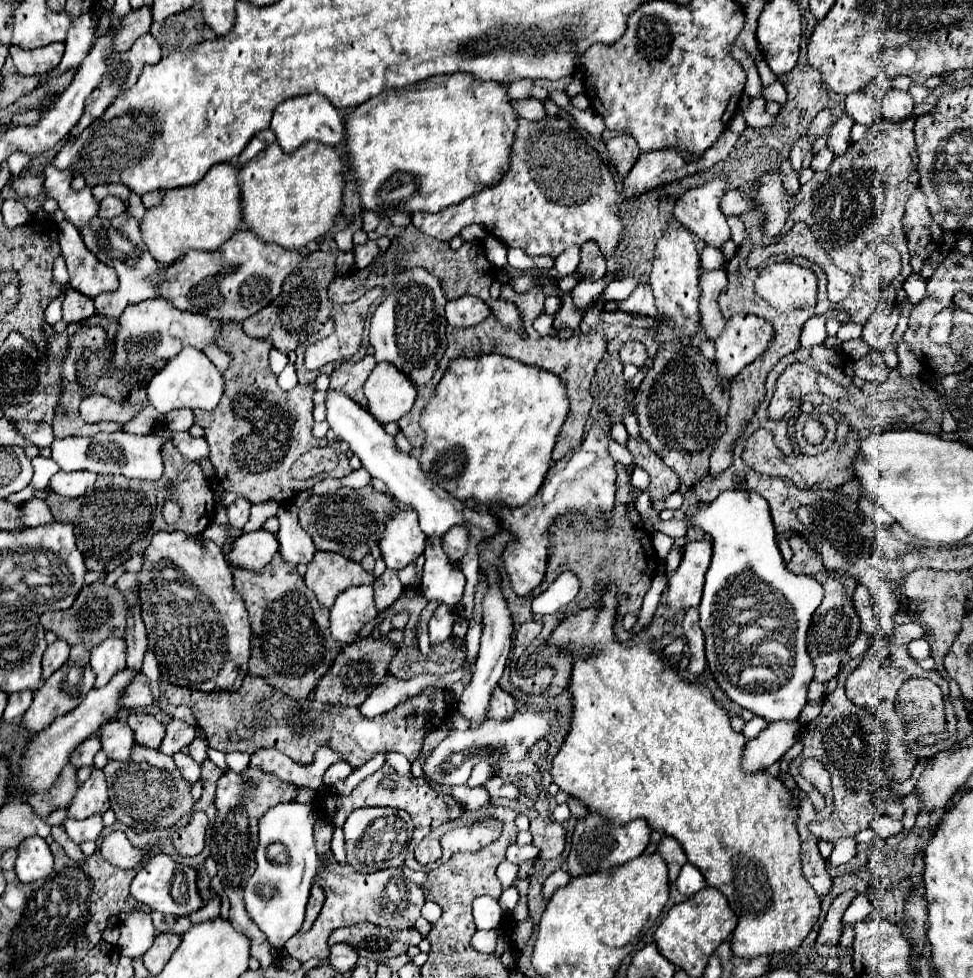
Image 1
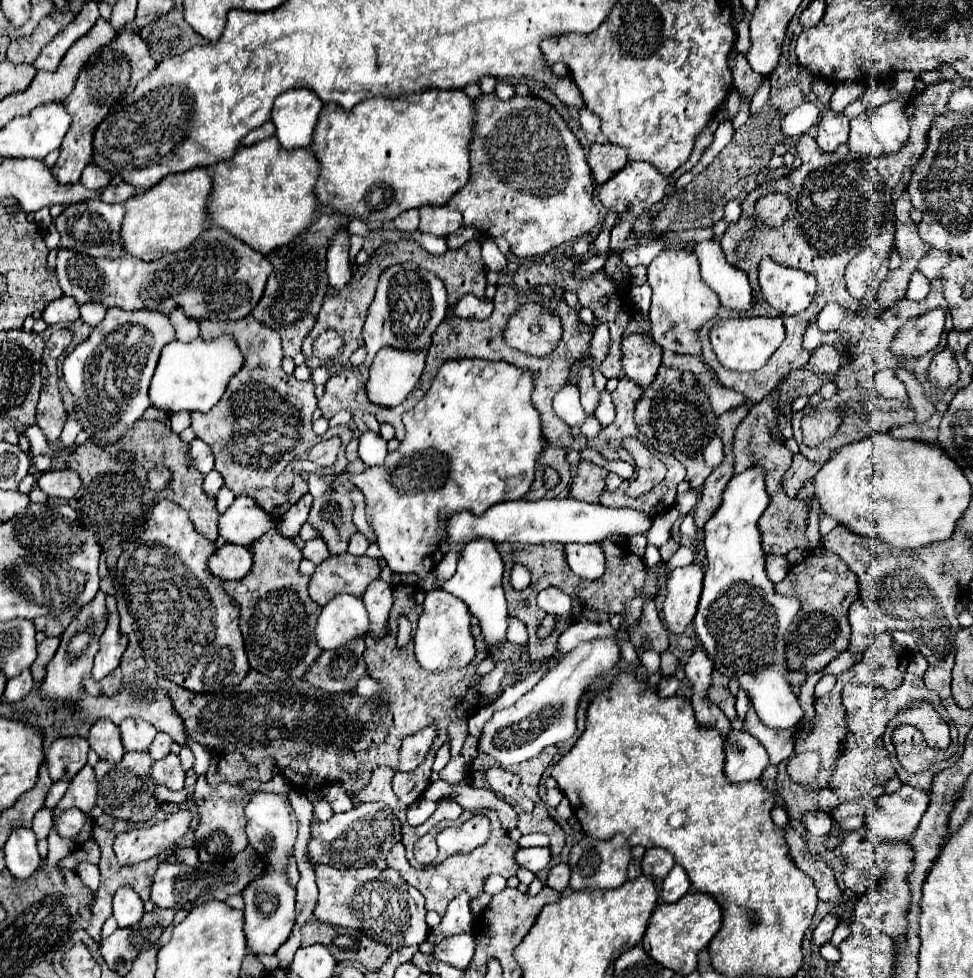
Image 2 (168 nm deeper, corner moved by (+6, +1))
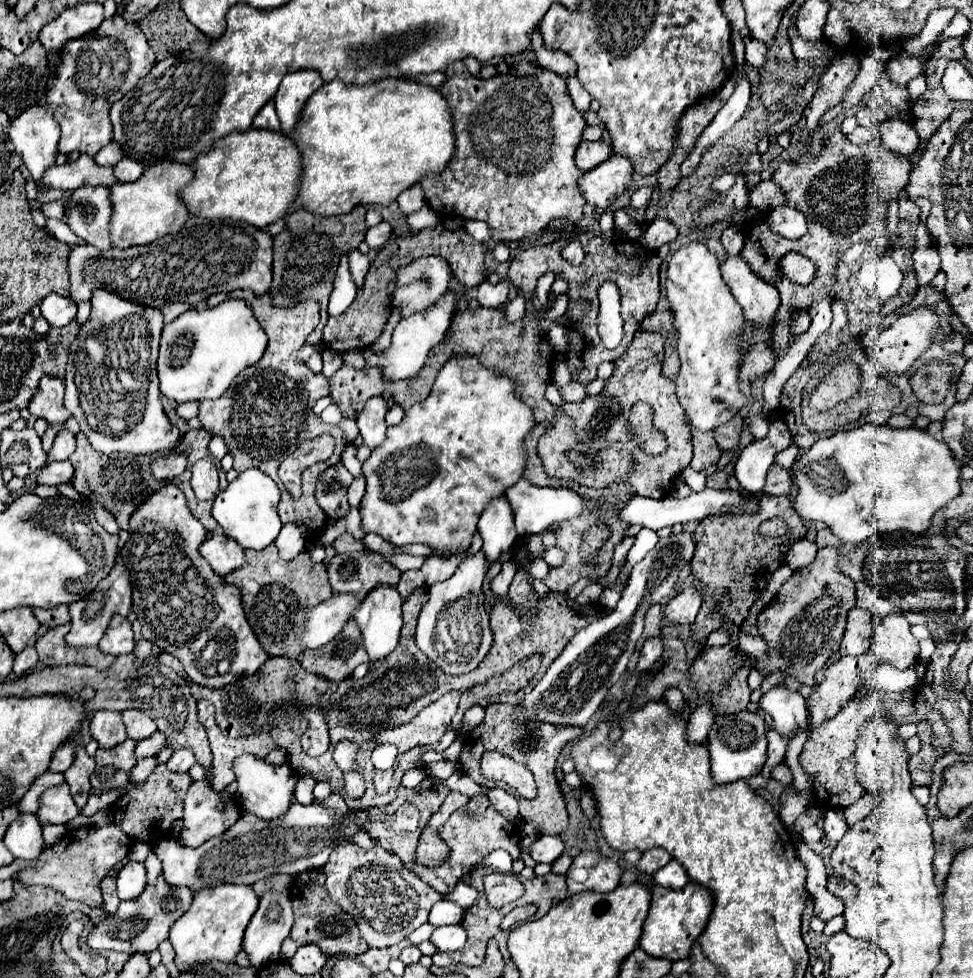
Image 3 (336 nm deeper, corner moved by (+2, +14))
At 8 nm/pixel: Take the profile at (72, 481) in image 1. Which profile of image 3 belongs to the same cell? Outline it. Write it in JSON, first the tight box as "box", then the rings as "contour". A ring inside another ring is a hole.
{"box":[36,461,74,485],"contour":[[[52,461],[44,469],[40,469],[36,477],[36,485],[62,485],[68,483],[74,475],[74,467],[70,461]]]}

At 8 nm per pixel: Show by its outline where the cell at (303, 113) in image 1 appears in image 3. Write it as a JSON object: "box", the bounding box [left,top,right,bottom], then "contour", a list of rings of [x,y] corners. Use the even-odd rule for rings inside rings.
{"box":[274,69,324,133],"contour":[[[300,69],[300,71],[288,73],[282,79],[274,101],[276,101],[276,113],[284,133],[292,133],[308,97],[314,91],[318,91],[322,85],[324,81],[314,69]]]}

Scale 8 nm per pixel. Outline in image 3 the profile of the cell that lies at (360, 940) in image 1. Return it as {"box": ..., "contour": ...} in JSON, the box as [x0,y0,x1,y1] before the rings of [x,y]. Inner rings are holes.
{"box":[290,869,368,955],"contour":[[[310,869],[300,875],[296,875],[294,883],[290,885],[290,899],[294,907],[294,927],[290,931],[292,941],[302,947],[302,945],[318,945],[324,955],[360,955],[368,951],[368,945],[362,943],[358,927],[348,913],[344,913],[334,901],[330,901],[326,887],[324,887],[324,869]]]}

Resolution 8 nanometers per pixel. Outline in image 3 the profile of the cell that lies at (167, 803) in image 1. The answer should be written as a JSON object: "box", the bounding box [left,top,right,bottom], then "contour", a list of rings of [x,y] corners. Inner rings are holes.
{"box":[90,739,136,789],"contour":[[[126,739],[122,745],[114,749],[98,749],[96,751],[96,769],[90,777],[92,789],[122,789],[128,785],[128,773],[136,765],[134,757],[136,741]]]}

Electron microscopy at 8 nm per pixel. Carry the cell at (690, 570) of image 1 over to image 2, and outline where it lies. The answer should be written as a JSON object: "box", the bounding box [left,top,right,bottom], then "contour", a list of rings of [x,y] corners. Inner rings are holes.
{"box":[662,562,704,634],"contour":[[[696,562],[670,572],[662,610],[664,624],[670,632],[680,634],[692,622],[702,592],[702,574],[704,568]]]}

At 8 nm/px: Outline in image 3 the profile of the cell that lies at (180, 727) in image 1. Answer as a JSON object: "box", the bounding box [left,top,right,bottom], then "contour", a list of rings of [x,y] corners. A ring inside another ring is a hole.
{"box":[136,731,166,759],"contour":[[[156,731],[154,735],[142,739],[136,743],[136,759],[144,759],[144,757],[154,757],[158,751],[162,751],[166,747],[166,735]]]}

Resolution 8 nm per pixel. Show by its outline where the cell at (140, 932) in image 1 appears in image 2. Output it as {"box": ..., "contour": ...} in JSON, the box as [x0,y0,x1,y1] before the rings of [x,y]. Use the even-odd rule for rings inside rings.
{"box":[114,888,144,928],"contour":[[[120,888],[114,896],[114,918],[118,920],[120,928],[138,926],[140,918],[144,916],[144,904],[132,888]]]}

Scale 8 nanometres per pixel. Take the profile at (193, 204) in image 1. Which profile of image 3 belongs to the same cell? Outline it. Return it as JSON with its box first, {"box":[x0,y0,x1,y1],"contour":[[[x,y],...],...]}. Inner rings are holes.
{"box":[110,163,194,249],"contour":[[[156,163],[134,183],[114,183],[110,187],[112,201],[112,247],[124,249],[134,245],[148,245],[168,233],[176,233],[188,219],[188,209],[180,201],[180,189],[184,189],[194,177],[192,165],[182,163]]]}

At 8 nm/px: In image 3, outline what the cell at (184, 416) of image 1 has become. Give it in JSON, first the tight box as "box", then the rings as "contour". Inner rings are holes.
{"box":[176,401,198,421],"contour":[[[188,401],[188,403],[180,403],[178,405],[178,409],[176,409],[176,413],[182,417],[182,419],[186,419],[186,421],[190,421],[192,417],[196,417],[198,415],[198,401]]]}

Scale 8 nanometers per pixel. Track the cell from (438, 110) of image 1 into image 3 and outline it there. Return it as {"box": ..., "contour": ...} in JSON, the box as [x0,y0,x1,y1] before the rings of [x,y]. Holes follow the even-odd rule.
{"box":[290,79,454,217],"contour":[[[336,79],[322,85],[304,105],[300,125],[296,125],[290,139],[294,139],[302,155],[298,199],[304,209],[320,217],[346,215],[358,205],[390,205],[424,175],[442,173],[454,155],[452,115],[446,99],[434,87],[406,79],[384,79],[376,81],[376,85],[344,85]]]}

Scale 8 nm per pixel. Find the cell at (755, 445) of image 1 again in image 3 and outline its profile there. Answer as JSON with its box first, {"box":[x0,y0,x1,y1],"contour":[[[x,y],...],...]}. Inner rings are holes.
{"box":[764,465,792,497],"contour":[[[772,465],[772,469],[768,471],[768,477],[766,477],[764,495],[780,497],[780,495],[790,495],[790,491],[792,491],[790,473],[784,467],[780,467],[780,465]]]}

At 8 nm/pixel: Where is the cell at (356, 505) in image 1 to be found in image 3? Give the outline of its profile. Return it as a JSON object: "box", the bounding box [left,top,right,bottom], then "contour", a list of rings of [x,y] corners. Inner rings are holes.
{"box":[314,463,352,519],"contour":[[[342,463],[328,467],[318,477],[314,497],[316,497],[318,505],[324,509],[324,513],[330,519],[346,517],[348,515],[346,491],[348,491],[350,483],[352,483],[352,475],[348,473],[348,469]]]}

